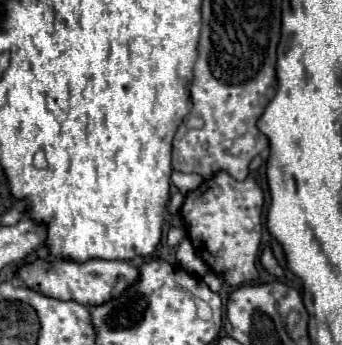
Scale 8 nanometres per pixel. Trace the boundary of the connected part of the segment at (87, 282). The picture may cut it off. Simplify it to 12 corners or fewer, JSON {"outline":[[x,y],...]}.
{"outline":[[36,260],[18,276],[90,308],[118,298],[138,268],[116,260]]}

